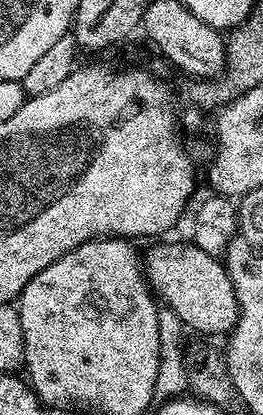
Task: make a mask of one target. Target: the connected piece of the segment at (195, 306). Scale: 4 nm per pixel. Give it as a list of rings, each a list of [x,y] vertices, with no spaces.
[[[158,241],[154,248],[151,249],[150,252],[144,255],[144,270],[146,274],[146,280],[150,285],[150,290],[154,293],[155,296],[165,306],[171,307],[175,313],[177,313],[180,317],[180,321],[186,329],[189,329],[191,332],[199,331],[202,335],[222,335],[225,336],[227,333],[234,330],[234,326],[238,323],[238,302],[236,301],[236,289],[232,289],[232,281],[228,277],[228,273],[226,272],[226,264],[223,262],[221,258],[217,255],[209,255],[208,253],[204,253],[204,249],[200,249],[199,247],[194,246],[193,242],[187,243],[167,243],[165,241]]]

